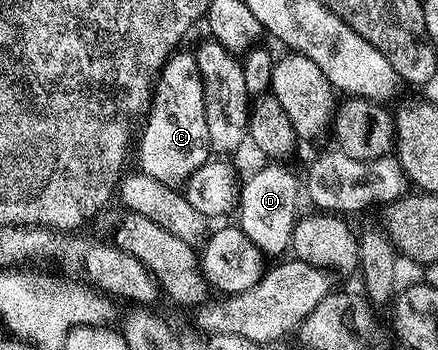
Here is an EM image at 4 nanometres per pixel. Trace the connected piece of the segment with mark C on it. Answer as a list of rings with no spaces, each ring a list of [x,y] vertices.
[[[179,50],[174,53],[164,64],[162,72],[157,77],[157,83],[153,88],[153,95],[146,113],[147,125],[143,128],[143,137],[138,137],[139,164],[138,167],[149,178],[157,178],[170,188],[179,188],[187,183],[190,176],[197,171],[209,159],[209,130],[205,126],[205,110],[203,109],[203,79],[197,70],[194,51],[183,52]]]

